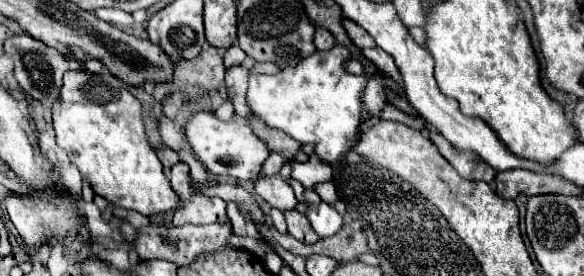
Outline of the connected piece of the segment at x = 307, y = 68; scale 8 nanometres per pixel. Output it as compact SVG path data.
M335 45L329 51L315 51L313 55L301 59L295 67L287 67L275 75L249 75L249 89L247 89L247 105L251 113L257 115L267 127L285 131L289 137L299 141L302 145L313 143L314 153L319 155L324 163L334 164L343 153L347 153L353 145L349 139L355 139L357 127L361 123L361 91L365 87L365 77L351 75L345 71L345 63L353 59L351 51L343 45Z

